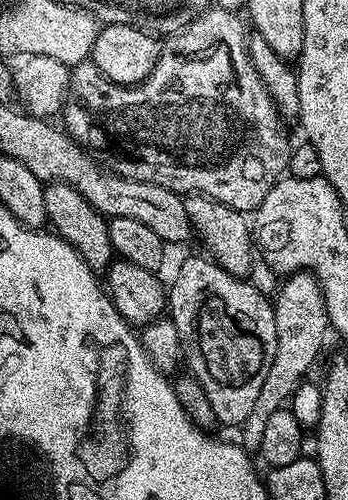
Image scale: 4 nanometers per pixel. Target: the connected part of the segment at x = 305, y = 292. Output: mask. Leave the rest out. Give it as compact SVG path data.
M312 272L291 273L284 278L281 289L274 296L273 314L275 315L276 347L275 356L267 376L263 379L262 390L255 399L244 423L239 426L239 443L246 452L258 452L262 445L264 428L268 416L281 409L292 398L305 373L317 361L321 348L325 345L325 332L330 332L329 312L325 306L325 296L321 284Z

